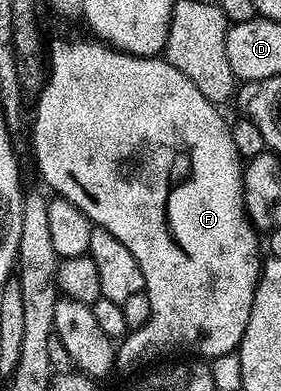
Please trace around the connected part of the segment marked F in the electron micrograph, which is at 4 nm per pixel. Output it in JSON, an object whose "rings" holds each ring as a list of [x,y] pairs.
{"rings":[[[55,38],[51,42],[51,66],[49,62],[49,73],[46,75],[45,81],[38,91],[39,103],[33,106],[33,129],[30,131],[30,141],[33,143],[33,159],[39,165],[39,174],[47,181],[47,186],[58,197],[64,198],[77,207],[84,216],[89,219],[98,229],[109,232],[113,236],[117,236],[117,240],[121,240],[121,244],[125,244],[125,248],[129,248],[129,252],[133,252],[137,264],[141,264],[141,276],[145,276],[145,293],[151,297],[151,320],[141,328],[130,331],[118,343],[117,346],[117,366],[118,369],[127,370],[130,366],[138,364],[142,358],[147,358],[150,354],[171,354],[174,350],[188,350],[191,354],[200,354],[200,359],[211,360],[207,358],[223,358],[226,354],[234,355],[239,349],[239,341],[245,336],[245,328],[249,324],[249,312],[253,308],[253,296],[255,295],[255,285],[259,282],[259,272],[261,269],[261,257],[259,258],[259,246],[261,250],[261,238],[254,226],[247,219],[247,210],[243,206],[243,168],[244,159],[240,158],[237,152],[237,144],[233,144],[233,136],[231,135],[231,126],[229,122],[223,119],[223,114],[216,103],[211,102],[205,96],[201,96],[201,91],[193,84],[193,80],[189,80],[189,76],[181,76],[181,72],[177,72],[177,68],[173,68],[173,64],[167,62],[166,57],[156,56],[153,58],[138,58],[132,54],[125,53],[124,50],[114,49],[98,40],[87,38]]]}

